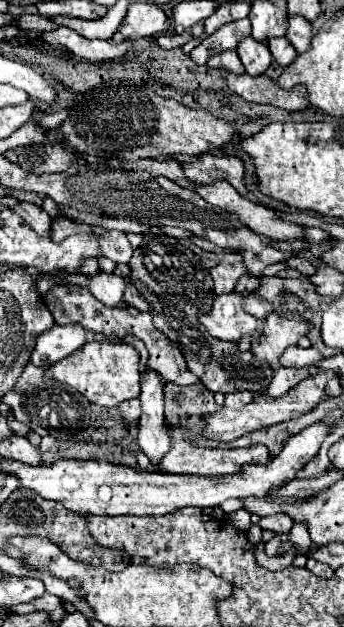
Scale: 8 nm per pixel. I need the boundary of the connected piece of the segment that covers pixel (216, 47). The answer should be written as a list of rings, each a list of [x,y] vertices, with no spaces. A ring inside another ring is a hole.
[[[241,19],[241,21],[235,21],[235,23],[227,23],[217,33],[205,37],[201,41],[201,45],[195,47],[189,53],[189,57],[197,65],[205,65],[211,55],[221,53],[221,51],[233,51],[233,49],[237,49],[239,41],[249,37],[249,33],[251,33],[251,23],[247,19]]]

